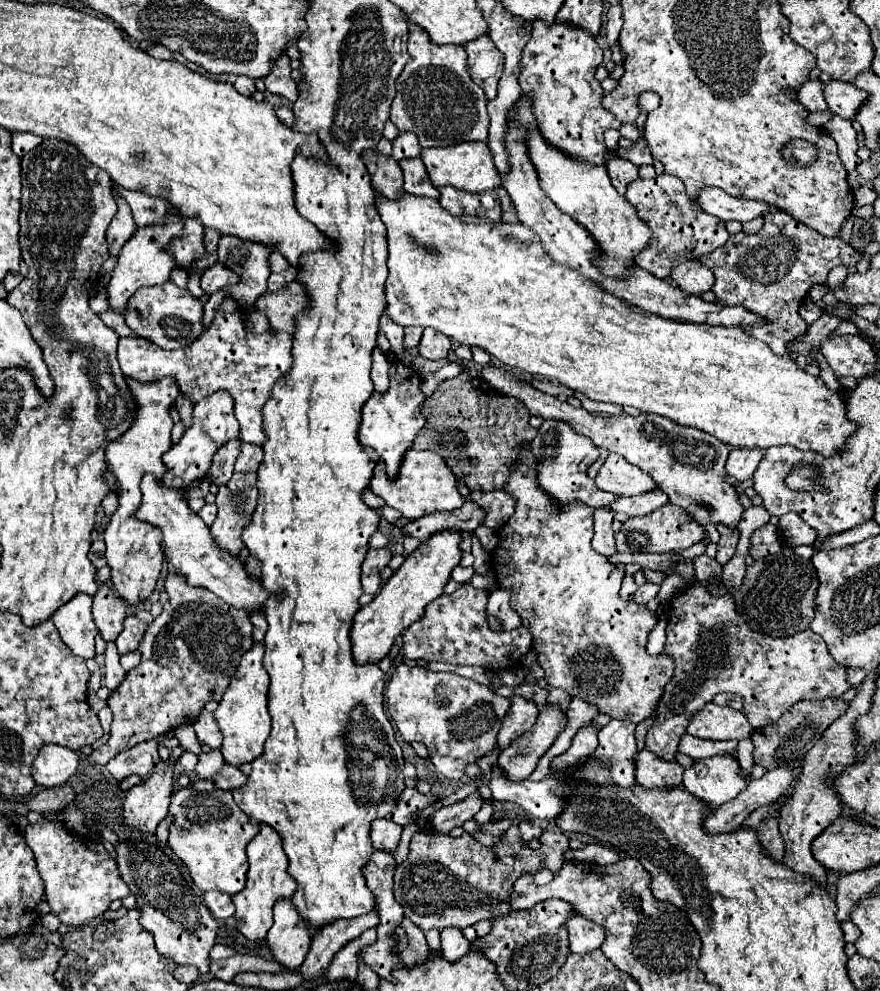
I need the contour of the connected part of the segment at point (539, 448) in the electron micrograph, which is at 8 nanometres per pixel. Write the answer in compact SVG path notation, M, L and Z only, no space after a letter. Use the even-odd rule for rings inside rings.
M557 419L543 421L543 425L539 427L539 435L531 441L531 447L539 461L539 485L557 501L567 503L579 499L589 507L611 505L613 501L617 501L617 495L597 489L593 479L587 475L593 459L599 459L601 455L599 447L591 439L585 439L585 435L577 435L577 431L573 431L573 427L569 427L567 423L559 423Z

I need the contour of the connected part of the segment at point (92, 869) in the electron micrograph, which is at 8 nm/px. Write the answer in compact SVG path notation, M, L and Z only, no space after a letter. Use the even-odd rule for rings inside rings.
M41 819L23 831L27 845L35 853L39 875L45 883L45 897L51 913L67 927L81 927L101 917L115 899L125 899L131 891L117 871L117 863L105 845L93 837L73 837L59 823Z

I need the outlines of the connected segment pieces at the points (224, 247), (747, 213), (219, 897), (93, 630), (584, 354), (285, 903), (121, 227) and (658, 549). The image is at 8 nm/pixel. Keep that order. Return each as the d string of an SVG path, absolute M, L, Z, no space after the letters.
M223 235L219 239L219 249L217 249L217 255L219 255L219 263L223 263L225 267L229 267L233 273L239 275L239 283L235 283L233 287L225 287L217 293L213 293L209 297L209 301L205 303L205 313L203 313L203 325L209 327L209 323L213 321L219 305L225 301L225 297L231 297L233 301L237 301L243 309L251 309L255 299L259 295L263 295L267 291L267 279L269 279L269 263L267 263L267 257L269 257L269 249L265 245L259 245L259 243L249 243L249 241L241 241L237 237L231 237L231 235Z
M703 187L699 193L697 193L697 203L703 211L707 211L709 215L715 215L723 221L751 221L763 213L769 211L769 205L767 203L761 203L761 201L743 201L743 199L737 199L737 197L731 197L727 195L723 189L719 187Z
M207 891L205 893L205 905L209 907L209 911L217 919L227 919L227 917L231 917L235 913L235 905L233 905L231 897L221 893L221 891Z
M75 595L71 603L61 605L51 619L75 655L83 659L95 657L97 625L91 615L91 595Z
M407 191L403 195L399 195L397 199L385 199L381 195L377 195L375 199L375 207L381 215L381 221L387 227L389 233L389 277L385 283L385 297L387 297L387 307L385 307L385 315L389 315L389 319L393 319L395 323L407 327L407 325L421 325L421 327L431 327L443 335L447 335L449 339L459 341L461 345L479 345L481 349L485 349L491 357L497 357L503 365L531 373L531 375L539 375L539 377L547 377L547 379L557 379L561 385L567 385L583 395L587 395L593 401L603 401L603 403L615 403L615 405L629 405L629 407L637 407L643 413L655 413L655 415L663 415L679 425L689 425L701 431L707 431L711 435L715 435L717 439L721 439L723 443L729 443L733 447L759 447L759 449L767 449L773 445L795 445L797 449L813 449L823 453L825 457L833 455L835 451L839 451L845 443L845 439L855 431L855 425L845 417L845 395L841 393L833 393L825 387L825 383L821 381L821 377L813 377L805 371L801 371L797 367L797 363L783 355L777 357L771 353L771 349L749 337L741 327L715 327L715 325L699 325L699 323L679 323L673 319L665 319L661 315L649 315L647 311L641 311L641 307L637 305L629 305L627 301L603 291L597 283L585 279L581 273L549 259L549 255L545 255L545 249L541 247L541 243L537 243L537 235L533 235L533 231L529 231L529 227L525 225L509 225L509 223L493 223L491 219L481 219L481 217L473 217L473 215L449 215L449 211L445 211L437 199L427 199L427 197L411 197L407 195Z
M279 899L277 907L273 907L273 915L275 923L267 933L269 949L275 961L283 963L287 969L299 969L309 951L311 935L305 931L305 923L301 923L291 899Z
M117 197L117 215L113 217L109 229L107 229L107 243L109 243L109 251L111 255L117 255L119 249L123 247L123 243L133 235L133 231L137 229L137 225L133 223L133 215L129 211L129 205L125 203L125 199Z
M667 503L653 513L645 517L629 517L621 529L615 533L617 539L617 551L619 553L667 553L667 551L683 551L691 547L693 543L701 541L705 537L705 527L693 521L693 517L687 511L681 511L681 507Z

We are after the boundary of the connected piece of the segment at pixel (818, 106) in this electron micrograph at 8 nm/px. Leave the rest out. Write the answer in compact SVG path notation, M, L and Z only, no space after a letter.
M807 81L799 87L797 91L799 95L799 101L805 105L807 111L829 111L827 103L825 103L825 97L823 97L823 83L821 81Z

